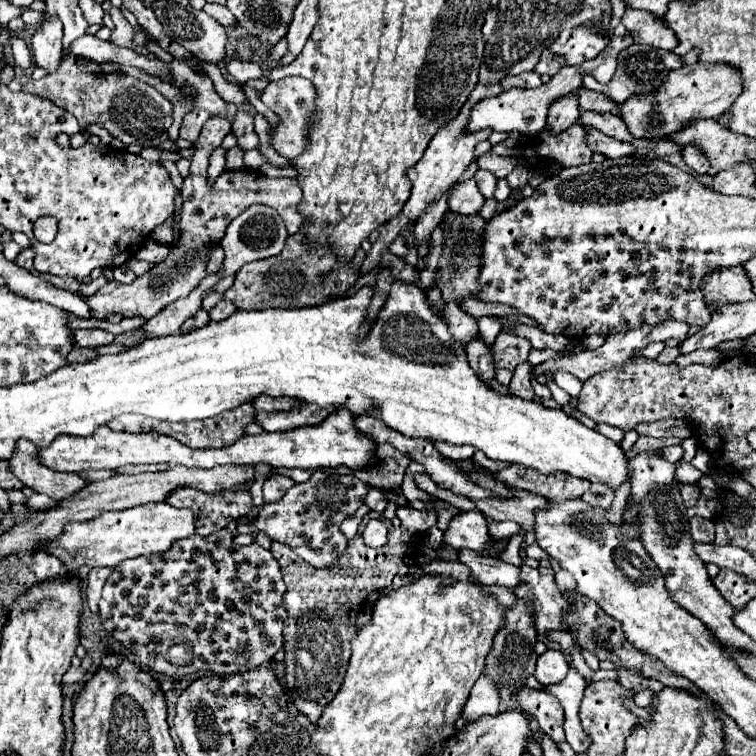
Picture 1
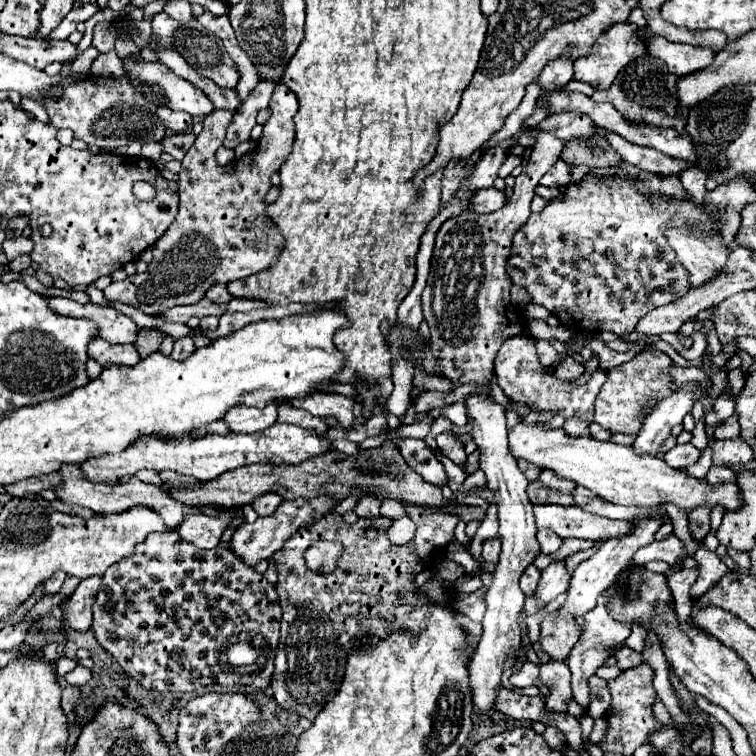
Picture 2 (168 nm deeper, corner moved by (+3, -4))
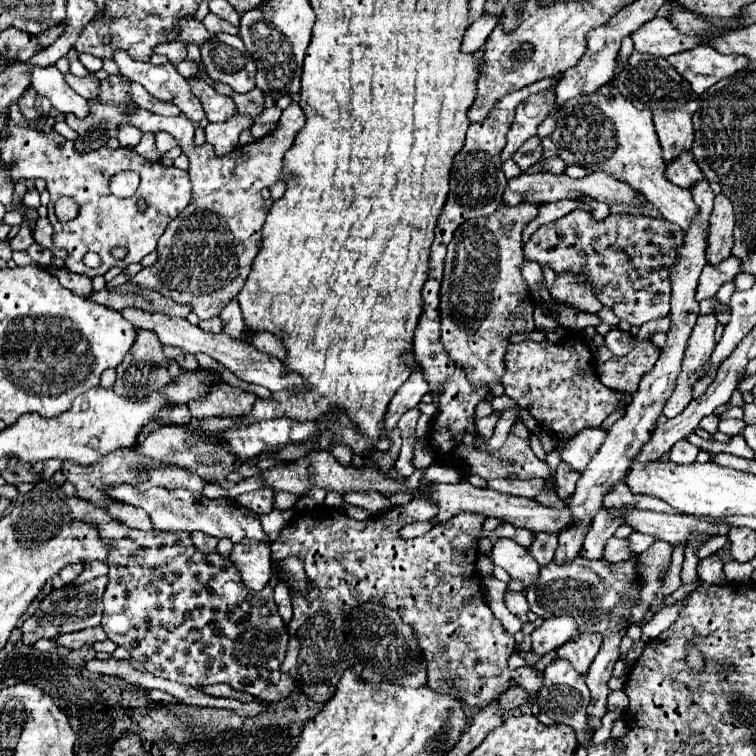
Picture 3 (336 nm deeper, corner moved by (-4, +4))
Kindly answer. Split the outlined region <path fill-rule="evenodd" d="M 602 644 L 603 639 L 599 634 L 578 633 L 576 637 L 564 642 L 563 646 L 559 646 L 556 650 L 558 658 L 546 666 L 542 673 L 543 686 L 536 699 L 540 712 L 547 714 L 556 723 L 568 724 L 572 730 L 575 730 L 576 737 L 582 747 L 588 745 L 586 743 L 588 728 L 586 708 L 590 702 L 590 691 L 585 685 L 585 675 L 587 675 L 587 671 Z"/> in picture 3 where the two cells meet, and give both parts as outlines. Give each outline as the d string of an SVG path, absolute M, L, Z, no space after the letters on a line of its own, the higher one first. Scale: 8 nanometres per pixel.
M578 633L576 637L564 642L563 646L559 646L556 654L561 659L567 659L577 672L587 675L602 644L603 639L599 634Z
M556 658L552 664L546 666L543 676L543 686L537 694L536 704L540 712L543 712L559 724L568 724L572 730L575 730L576 737L580 746L587 747L586 731L588 722L586 717L586 708L590 702L590 691L585 685L585 675L577 672L567 659Z

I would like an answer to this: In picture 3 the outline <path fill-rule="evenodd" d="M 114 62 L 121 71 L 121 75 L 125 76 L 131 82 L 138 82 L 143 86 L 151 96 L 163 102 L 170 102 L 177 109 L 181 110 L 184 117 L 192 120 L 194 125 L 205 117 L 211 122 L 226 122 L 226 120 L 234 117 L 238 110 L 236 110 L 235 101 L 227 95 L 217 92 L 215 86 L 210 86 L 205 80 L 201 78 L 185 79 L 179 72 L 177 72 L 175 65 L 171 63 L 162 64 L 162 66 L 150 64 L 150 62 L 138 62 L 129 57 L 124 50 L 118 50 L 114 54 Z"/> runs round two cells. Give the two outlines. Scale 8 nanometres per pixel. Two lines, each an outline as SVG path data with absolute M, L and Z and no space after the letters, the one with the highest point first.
M124 50L115 52L114 62L127 80L138 82L157 100L170 102L194 125L197 126L206 117L201 102L193 95L187 79L177 72L175 65L165 63L153 66L150 62L138 62Z
M197 77L187 80L187 82L193 95L201 102L209 123L226 122L238 113L235 101L231 97L217 92L215 86L212 87L205 80Z

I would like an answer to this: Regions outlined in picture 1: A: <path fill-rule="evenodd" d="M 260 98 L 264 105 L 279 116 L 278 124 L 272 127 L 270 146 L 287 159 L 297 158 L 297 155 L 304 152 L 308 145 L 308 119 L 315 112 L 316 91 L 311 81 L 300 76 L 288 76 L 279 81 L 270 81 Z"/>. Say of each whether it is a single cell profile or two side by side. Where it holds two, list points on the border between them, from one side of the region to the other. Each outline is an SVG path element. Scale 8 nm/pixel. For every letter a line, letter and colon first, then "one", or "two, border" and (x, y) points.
A: one

